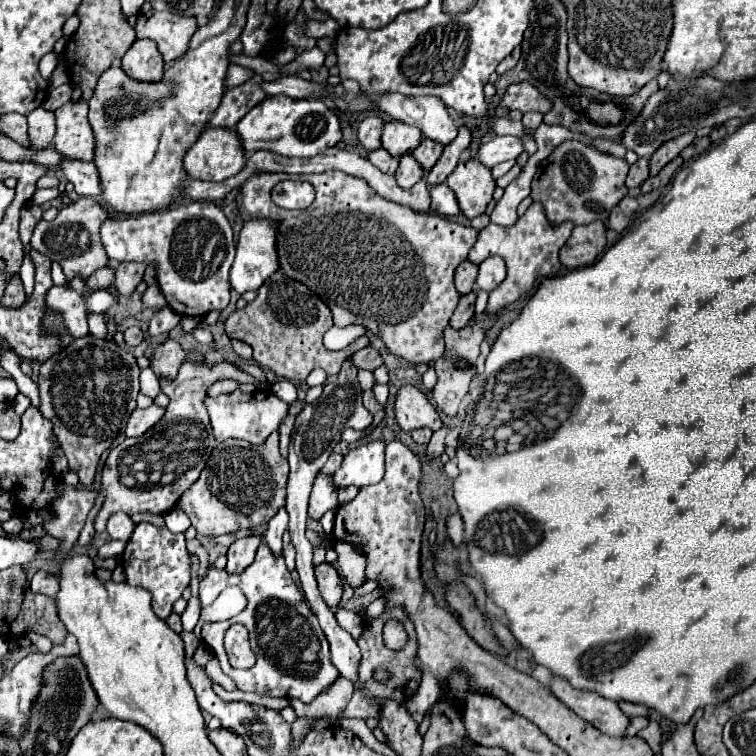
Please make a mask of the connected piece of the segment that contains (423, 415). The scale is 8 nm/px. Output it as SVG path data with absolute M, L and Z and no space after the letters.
M403 386L395 398L395 418L403 430L415 430L427 426L431 430L439 430L441 418L435 408L429 404L427 396L415 386Z

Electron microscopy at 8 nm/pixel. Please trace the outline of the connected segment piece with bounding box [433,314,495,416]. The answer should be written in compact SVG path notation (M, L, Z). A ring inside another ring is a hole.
M485 314L477 316L475 324L473 326L465 326L461 330L453 330L453 328L445 328L445 344L447 344L447 352L451 354L451 358L445 358L443 360L437 360L435 362L435 370L437 370L437 384L433 388L433 398L437 402L437 406L447 414L447 416L455 416L459 412L459 406L465 398L465 394L469 392L469 384L471 384L471 378L475 376L475 362L477 362L477 356L479 356L479 344L483 340L483 334L485 330L493 324L495 316L487 318Z

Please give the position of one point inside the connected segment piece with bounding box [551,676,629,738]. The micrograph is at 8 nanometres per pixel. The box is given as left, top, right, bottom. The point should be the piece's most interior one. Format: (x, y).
(605, 715)

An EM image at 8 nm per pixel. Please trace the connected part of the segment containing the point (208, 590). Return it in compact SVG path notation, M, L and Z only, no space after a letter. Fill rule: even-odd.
M261 544L255 562L239 574L229 574L227 570L217 570L215 566L209 566L207 574L199 582L201 608L213 604L215 598L229 586L237 586L243 590L243 594L247 596L247 608L225 622L205 622L201 628L201 636L203 642L211 648L211 652L219 658L223 672L233 678L237 690L311 702L339 678L337 668L333 668L329 644L325 634L321 632L317 616L305 602L303 592L295 586L289 570L285 568L283 556L275 556L273 550L267 548L267 544ZM237 622L249 630L251 650L257 656L255 666L249 670L235 670L229 664L223 646L225 632L231 624Z

